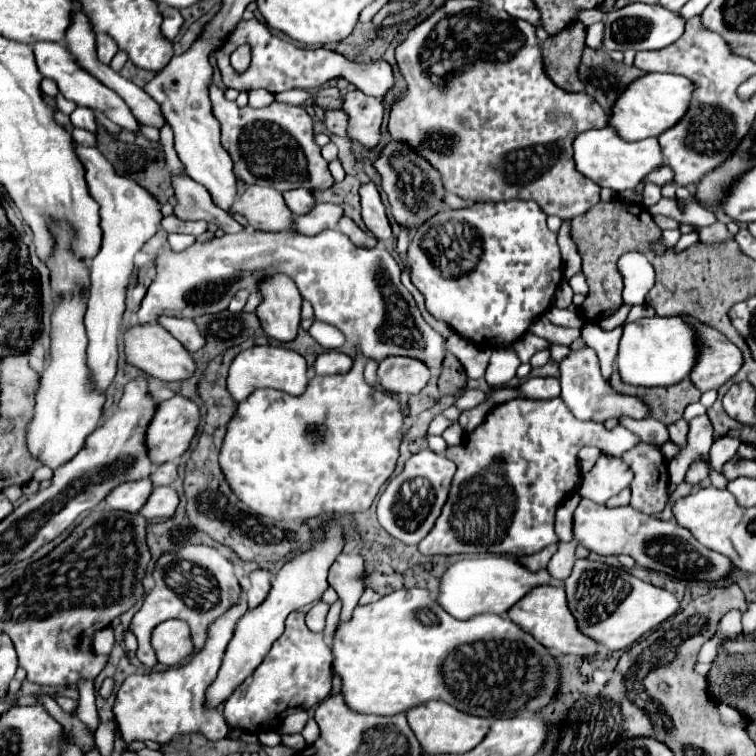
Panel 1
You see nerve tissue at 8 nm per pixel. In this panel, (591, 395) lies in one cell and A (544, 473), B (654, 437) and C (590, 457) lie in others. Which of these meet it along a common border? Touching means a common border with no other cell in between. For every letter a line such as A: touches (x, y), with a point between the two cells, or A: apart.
A: touches (575, 416)
B: touches (632, 417)
C: apart

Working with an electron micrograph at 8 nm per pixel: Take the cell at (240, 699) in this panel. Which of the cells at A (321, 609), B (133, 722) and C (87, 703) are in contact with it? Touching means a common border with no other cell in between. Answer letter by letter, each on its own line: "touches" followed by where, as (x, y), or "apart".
A: touches (308, 627)
B: touches (226, 721)
C: apart

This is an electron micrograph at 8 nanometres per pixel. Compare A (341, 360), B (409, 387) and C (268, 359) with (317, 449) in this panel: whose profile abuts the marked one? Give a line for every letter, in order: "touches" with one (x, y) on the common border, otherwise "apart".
A: touches (331, 374)
B: touches (389, 392)
C: touches (281, 390)

